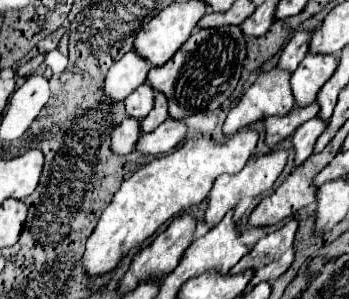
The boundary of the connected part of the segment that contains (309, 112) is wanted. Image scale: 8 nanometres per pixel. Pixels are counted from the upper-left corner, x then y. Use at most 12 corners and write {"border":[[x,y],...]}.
{"border":[[318,104],[264,120],[266,146],[274,148],[318,114]]}

